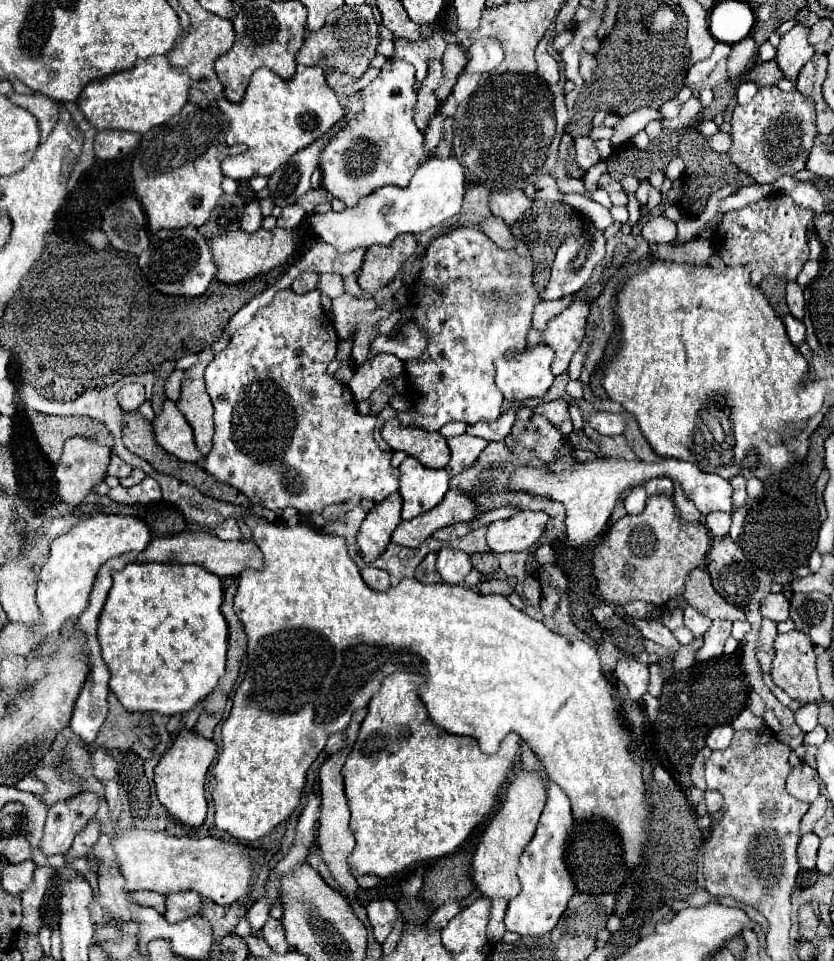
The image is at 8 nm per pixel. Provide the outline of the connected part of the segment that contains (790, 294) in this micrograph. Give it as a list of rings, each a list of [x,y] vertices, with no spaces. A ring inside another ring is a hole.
[[[790,281],[788,287],[786,287],[786,303],[790,307],[790,313],[796,319],[802,319],[802,315],[804,315],[804,295],[802,295],[802,289],[798,287],[796,281]]]

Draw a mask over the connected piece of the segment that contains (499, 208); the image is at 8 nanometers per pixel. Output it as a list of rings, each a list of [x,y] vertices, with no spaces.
[[[512,189],[512,191],[504,191],[504,193],[492,193],[490,203],[488,203],[492,215],[504,219],[506,225],[512,225],[530,205],[532,205],[532,201],[520,189]]]

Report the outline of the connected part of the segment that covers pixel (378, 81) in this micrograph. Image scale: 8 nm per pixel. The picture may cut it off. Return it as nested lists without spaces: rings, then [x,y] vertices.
[[[388,59],[380,75],[366,89],[362,89],[360,95],[364,103],[360,115],[356,115],[356,119],[352,119],[342,131],[338,131],[330,139],[330,143],[320,153],[320,163],[318,163],[318,169],[322,171],[320,187],[326,189],[336,199],[344,201],[348,207],[354,207],[364,195],[370,195],[372,191],[386,185],[408,187],[414,171],[424,163],[424,151],[422,151],[424,135],[418,131],[414,123],[414,105],[416,105],[414,67],[400,59]]]

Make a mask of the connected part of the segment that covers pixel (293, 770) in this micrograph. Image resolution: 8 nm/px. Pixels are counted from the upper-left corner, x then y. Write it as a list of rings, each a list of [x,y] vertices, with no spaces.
[[[244,513],[242,515],[244,517],[244,521],[248,523],[248,527],[250,527],[250,531],[252,531],[252,541],[260,547],[260,551],[262,551],[262,555],[264,555],[264,567],[262,569],[248,569],[248,571],[242,571],[240,573],[240,581],[238,581],[238,591],[236,591],[236,597],[234,597],[234,611],[236,611],[236,615],[238,615],[238,619],[242,621],[242,625],[244,625],[244,631],[246,631],[246,635],[248,635],[248,669],[246,669],[246,677],[244,677],[244,681],[240,683],[240,687],[236,689],[236,693],[234,693],[234,703],[232,703],[232,711],[230,711],[230,717],[224,721],[224,725],[222,725],[222,753],[220,753],[220,757],[218,757],[218,761],[216,761],[216,765],[212,767],[212,771],[210,771],[210,775],[212,775],[212,779],[208,779],[208,791],[210,791],[210,795],[212,795],[212,801],[214,801],[214,805],[212,805],[212,801],[210,801],[210,805],[208,805],[208,817],[206,817],[206,823],[198,829],[198,835],[206,835],[206,831],[218,831],[218,829],[222,829],[222,831],[226,831],[226,833],[230,833],[232,837],[236,837],[236,839],[244,839],[244,841],[256,841],[256,839],[260,839],[260,837],[264,837],[264,835],[268,835],[278,823],[282,823],[282,821],[286,821],[298,807],[300,807],[300,799],[302,799],[302,791],[304,791],[304,785],[306,785],[306,771],[310,769],[310,765],[316,761],[316,757],[320,755],[320,751],[324,749],[324,745],[326,745],[326,741],[328,741],[328,737],[332,735],[332,733],[338,733],[338,731],[342,731],[342,729],[346,729],[348,727],[348,723],[350,723],[350,717],[352,717],[352,713],[356,711],[356,709],[362,709],[362,707],[366,707],[368,705],[368,701],[372,699],[372,695],[378,691],[378,687],[380,687],[380,683],[382,683],[382,679],[384,677],[388,677],[390,673],[394,673],[396,669],[398,669],[398,655],[402,653],[402,671],[406,671],[406,673],[418,673],[418,675],[422,675],[422,677],[426,677],[426,683],[422,685],[422,689],[418,689],[420,691],[420,697],[422,697],[422,701],[424,701],[424,705],[426,705],[426,709],[428,709],[428,715],[430,715],[430,719],[432,719],[432,723],[436,723],[440,729],[444,729],[446,733],[456,733],[456,735],[468,735],[468,737],[474,737],[478,743],[480,743],[480,749],[484,751],[484,753],[496,753],[498,751],[498,745],[500,745],[500,741],[510,733],[510,731],[514,731],[514,733],[518,733],[530,747],[532,747],[532,751],[540,757],[540,761],[546,765],[546,771],[548,771],[548,777],[556,783],[556,785],[560,785],[562,787],[562,791],[568,795],[568,799],[570,799],[570,803],[572,803],[572,815],[574,815],[574,819],[578,819],[578,821],[582,821],[582,819],[590,819],[590,817],[600,817],[600,819],[604,819],[604,821],[608,821],[612,827],[616,827],[616,831],[620,833],[620,837],[622,837],[622,847],[624,847],[624,861],[626,861],[626,865],[630,865],[630,867],[634,867],[638,861],[640,861],[640,849],[642,849],[642,845],[644,845],[644,841],[646,841],[646,823],[648,823],[648,815],[650,815],[650,809],[648,809],[648,805],[646,805],[646,795],[644,795],[644,781],[642,781],[642,773],[640,773],[640,765],[632,759],[632,755],[630,755],[630,735],[628,735],[628,731],[622,727],[622,721],[620,721],[620,717],[618,717],[618,699],[614,696],[614,686],[610,685],[606,679],[604,679],[604,675],[602,675],[602,669],[600,669],[600,659],[598,659],[598,655],[596,655],[596,649],[592,647],[592,645],[588,645],[588,643],[584,643],[584,641],[580,641],[578,637],[574,637],[574,635],[558,635],[558,633],[554,633],[554,631],[550,631],[542,621],[536,621],[536,619],[532,619],[530,615],[526,615],[524,611],[518,611],[516,607],[512,607],[510,605],[510,601],[504,597],[504,595],[478,595],[478,593],[474,593],[472,589],[466,589],[466,587],[462,587],[462,585],[446,585],[446,583],[434,583],[434,585],[424,585],[424,583],[420,583],[420,581],[416,581],[416,579],[402,579],[396,587],[390,587],[388,591],[384,591],[384,593],[380,593],[380,591],[372,591],[366,583],[364,583],[364,579],[360,577],[360,571],[358,571],[358,567],[356,567],[356,563],[352,561],[352,557],[348,555],[348,547],[346,547],[346,539],[344,537],[338,537],[338,535],[326,535],[326,533],[322,533],[322,531],[316,531],[314,527],[308,527],[308,525],[302,525],[302,523],[296,523],[296,525],[286,525],[286,523],[268,523],[266,519],[262,519],[262,517],[258,517],[258,515],[250,515],[250,513]]]

